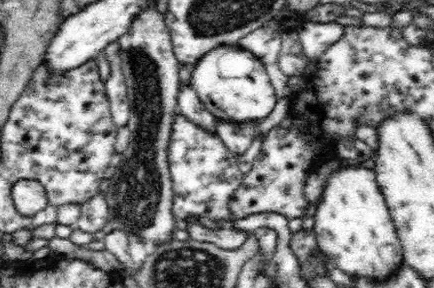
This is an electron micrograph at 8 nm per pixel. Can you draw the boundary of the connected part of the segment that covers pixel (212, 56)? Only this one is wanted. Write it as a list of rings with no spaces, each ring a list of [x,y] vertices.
[[[240,43],[219,44],[196,59],[192,70],[192,87],[208,112],[227,122],[263,121],[276,104],[276,93],[261,59]]]

